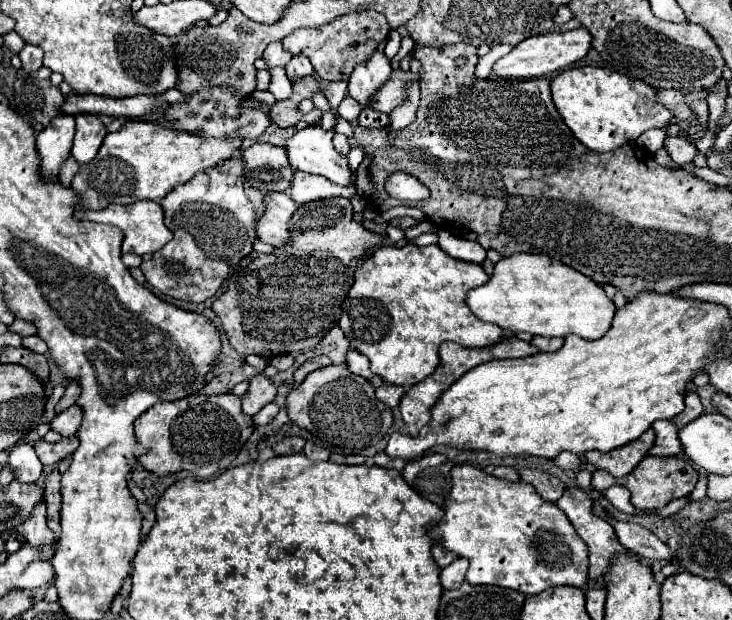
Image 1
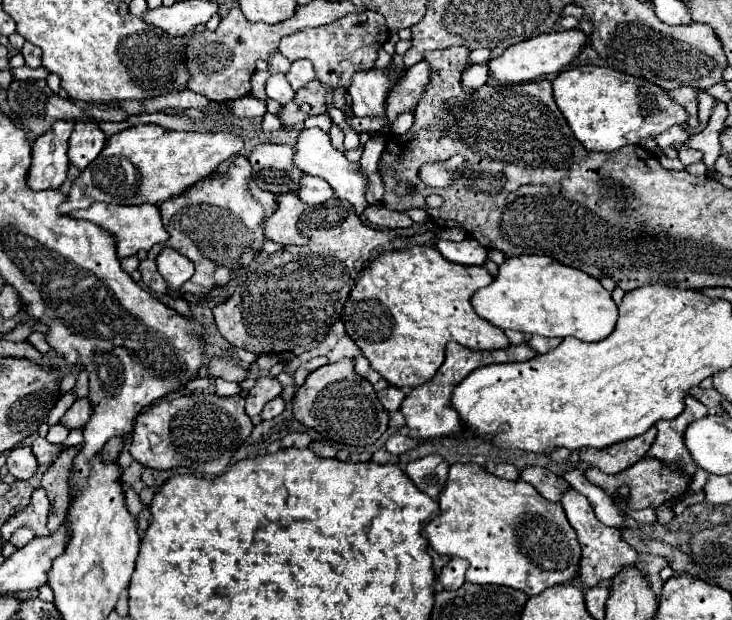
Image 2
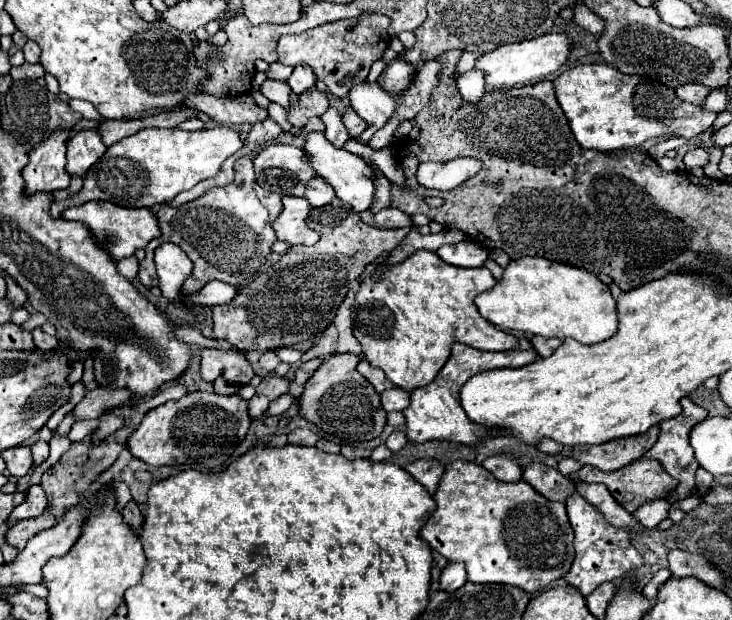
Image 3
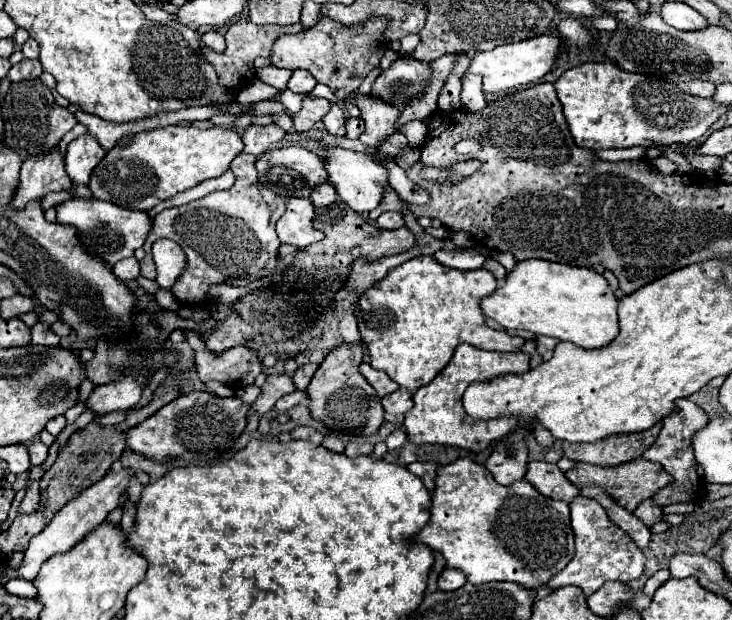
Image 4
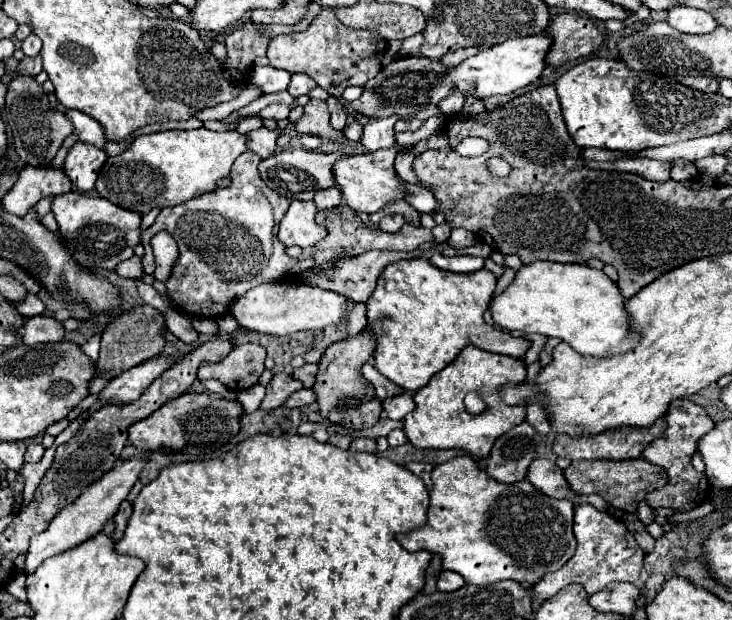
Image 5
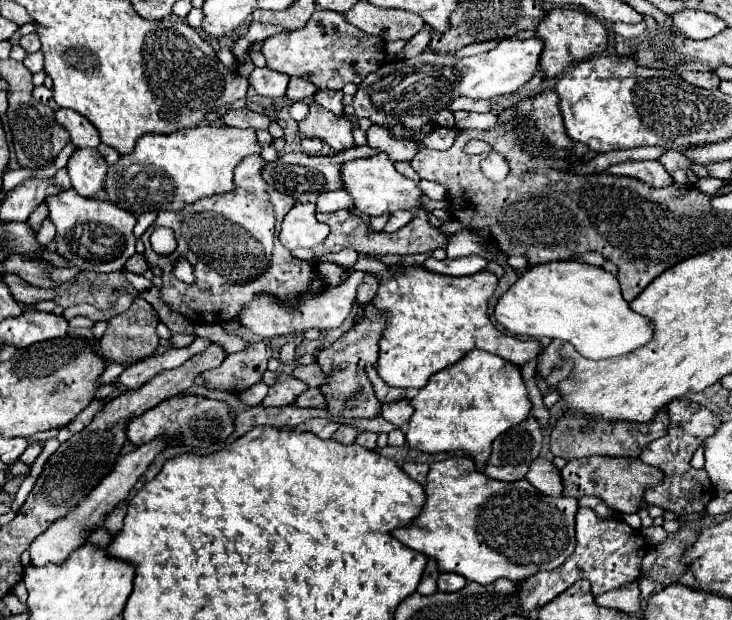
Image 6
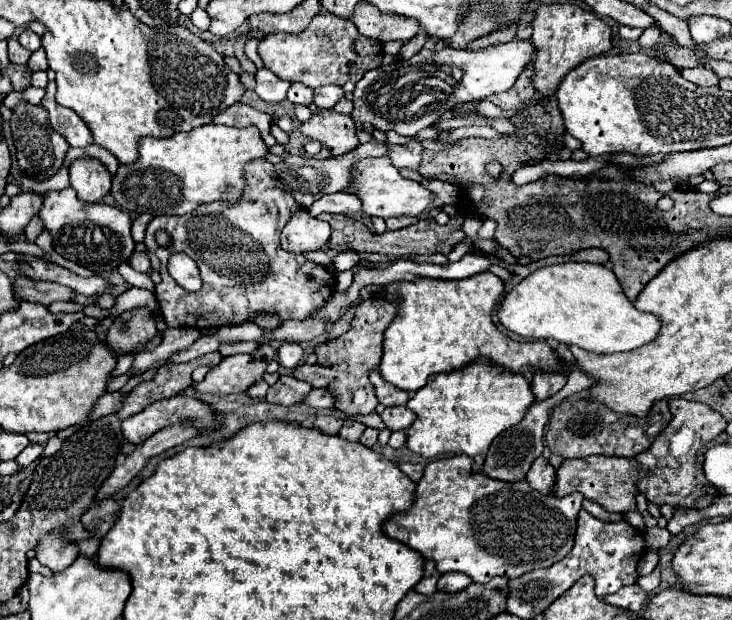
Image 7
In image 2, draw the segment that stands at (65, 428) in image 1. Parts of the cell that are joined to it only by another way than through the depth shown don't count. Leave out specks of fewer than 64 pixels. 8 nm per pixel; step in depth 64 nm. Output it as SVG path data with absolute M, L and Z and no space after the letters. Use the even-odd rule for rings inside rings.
M80 398L66 410L66 414L60 418L60 424L66 426L68 430L76 430L88 422L90 414L92 414L92 406L90 406L88 398Z

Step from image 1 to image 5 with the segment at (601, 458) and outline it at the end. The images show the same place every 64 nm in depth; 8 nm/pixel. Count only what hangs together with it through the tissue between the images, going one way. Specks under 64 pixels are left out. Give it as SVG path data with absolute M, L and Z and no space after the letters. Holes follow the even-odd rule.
M658 418L650 428L618 428L602 432L600 436L582 436L576 440L570 440L570 436L556 436L554 452L568 460L632 460L640 458L642 450L662 436L666 428L666 420Z

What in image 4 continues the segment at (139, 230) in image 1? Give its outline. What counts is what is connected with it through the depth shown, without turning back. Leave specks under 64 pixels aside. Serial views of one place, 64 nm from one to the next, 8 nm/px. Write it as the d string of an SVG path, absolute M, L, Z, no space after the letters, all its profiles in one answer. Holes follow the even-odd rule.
M76 196L68 202L58 204L56 210L58 210L58 222L76 226L86 250L100 256L108 266L114 266L122 258L130 258L136 248L142 248L142 244L146 242L150 228L152 228L152 220L150 220L148 212L120 208L112 202L104 202L104 200L96 200L96 198L78 198Z

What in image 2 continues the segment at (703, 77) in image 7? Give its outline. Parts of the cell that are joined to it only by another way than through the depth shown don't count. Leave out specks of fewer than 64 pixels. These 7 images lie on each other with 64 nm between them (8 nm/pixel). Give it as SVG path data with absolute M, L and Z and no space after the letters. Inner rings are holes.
M676 88L668 96L676 100L688 112L688 124L698 126L698 90L696 88Z

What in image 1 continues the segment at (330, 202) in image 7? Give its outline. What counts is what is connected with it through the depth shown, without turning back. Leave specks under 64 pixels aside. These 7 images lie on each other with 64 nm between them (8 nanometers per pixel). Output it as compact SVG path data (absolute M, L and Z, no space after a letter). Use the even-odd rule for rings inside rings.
M296 170L294 180L286 192L290 194L290 198L294 202L306 204L310 200L324 200L324 198L332 198L332 196L350 198L356 194L356 188L354 186L338 186L338 184L332 184L330 180L326 180L324 176L312 176L312 174Z

